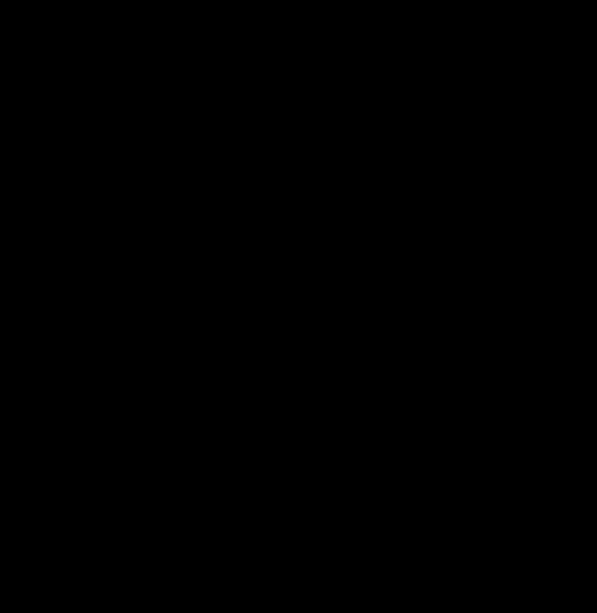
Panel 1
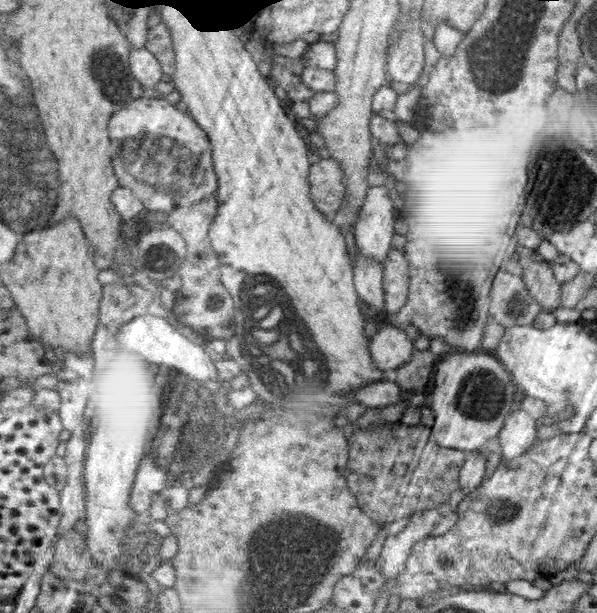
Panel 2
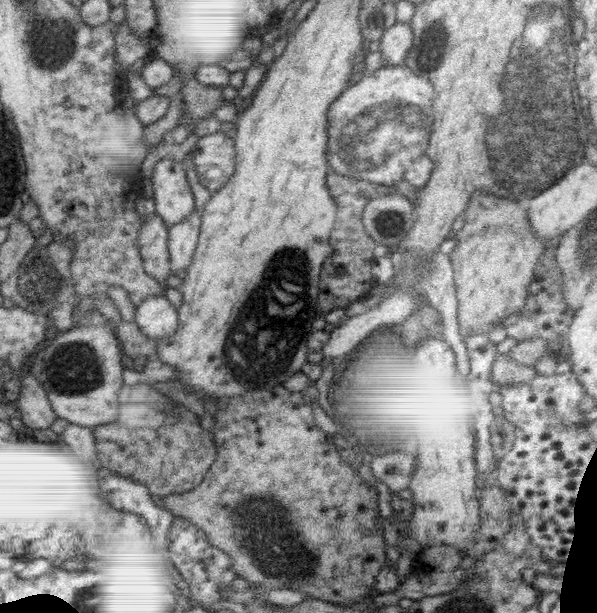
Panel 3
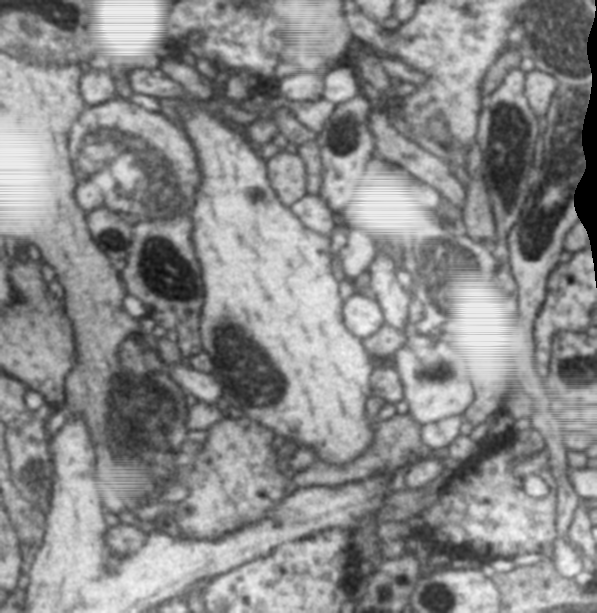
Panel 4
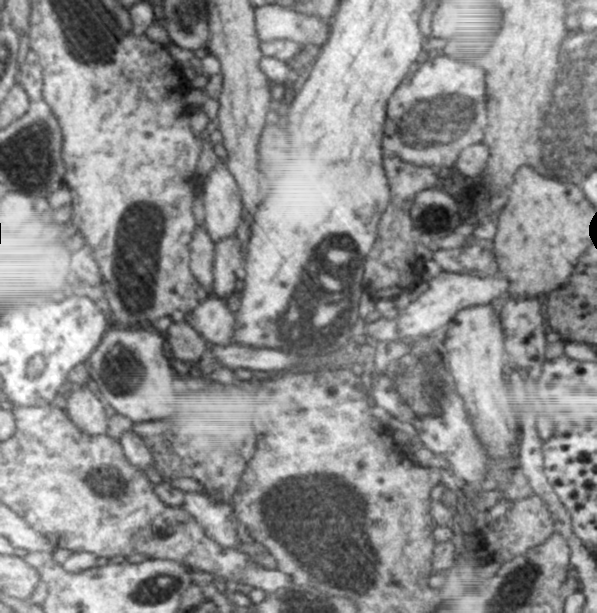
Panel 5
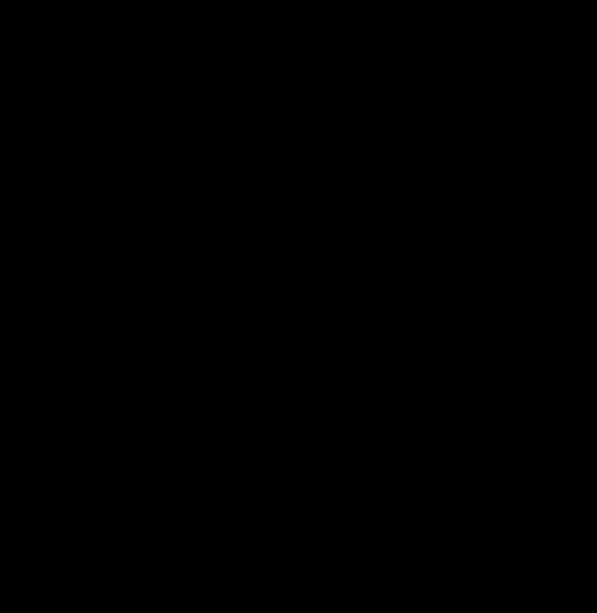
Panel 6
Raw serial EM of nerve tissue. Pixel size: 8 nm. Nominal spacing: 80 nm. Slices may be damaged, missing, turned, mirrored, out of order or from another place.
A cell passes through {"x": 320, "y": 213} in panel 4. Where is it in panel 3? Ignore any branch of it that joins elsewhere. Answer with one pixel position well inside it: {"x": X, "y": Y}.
{"x": 182, "y": 237}

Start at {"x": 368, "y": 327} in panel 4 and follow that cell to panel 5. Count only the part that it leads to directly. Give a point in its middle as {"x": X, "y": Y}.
{"x": 212, "y": 320}

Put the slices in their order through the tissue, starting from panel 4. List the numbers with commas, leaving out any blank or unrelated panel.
4, 3, 2, 5

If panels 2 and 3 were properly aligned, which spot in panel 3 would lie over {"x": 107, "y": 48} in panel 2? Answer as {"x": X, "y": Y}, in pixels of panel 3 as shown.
{"x": 435, "y": 14}

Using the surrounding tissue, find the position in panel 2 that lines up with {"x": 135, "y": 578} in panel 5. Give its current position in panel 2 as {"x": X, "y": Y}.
{"x": 472, "y": 609}

